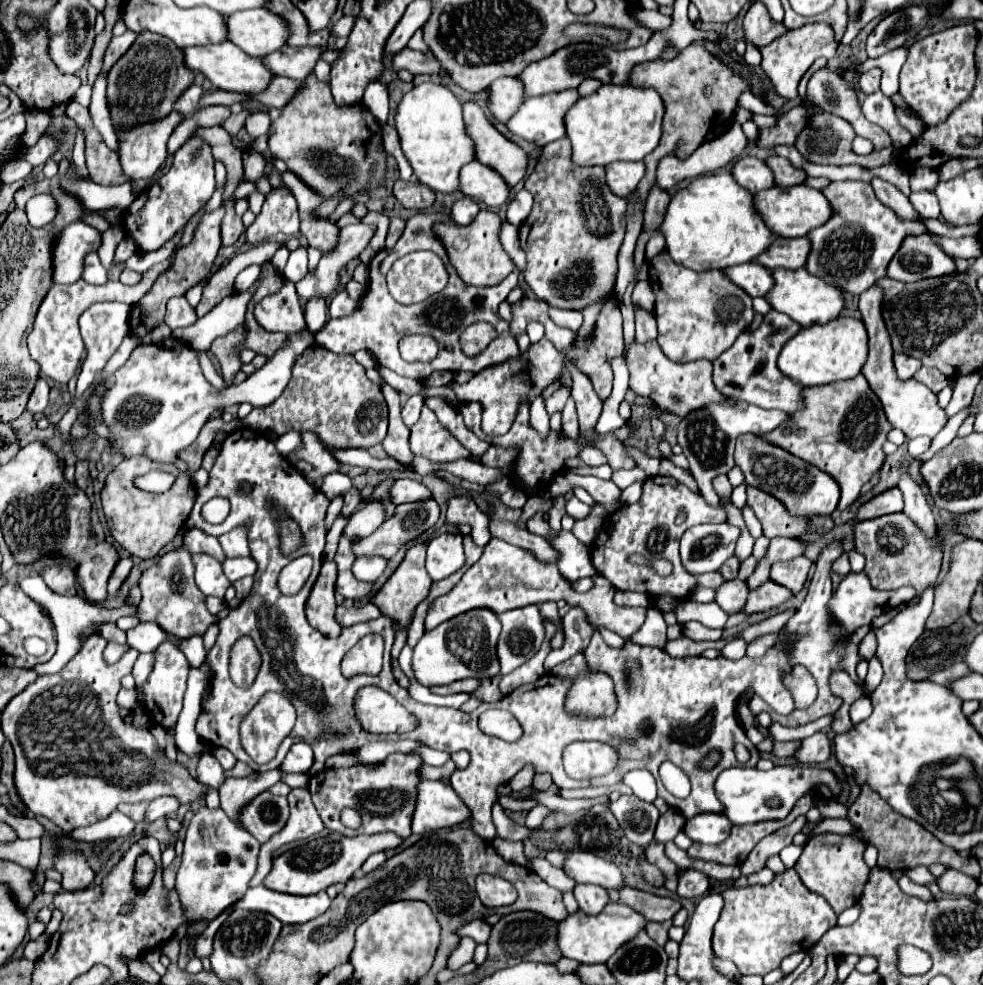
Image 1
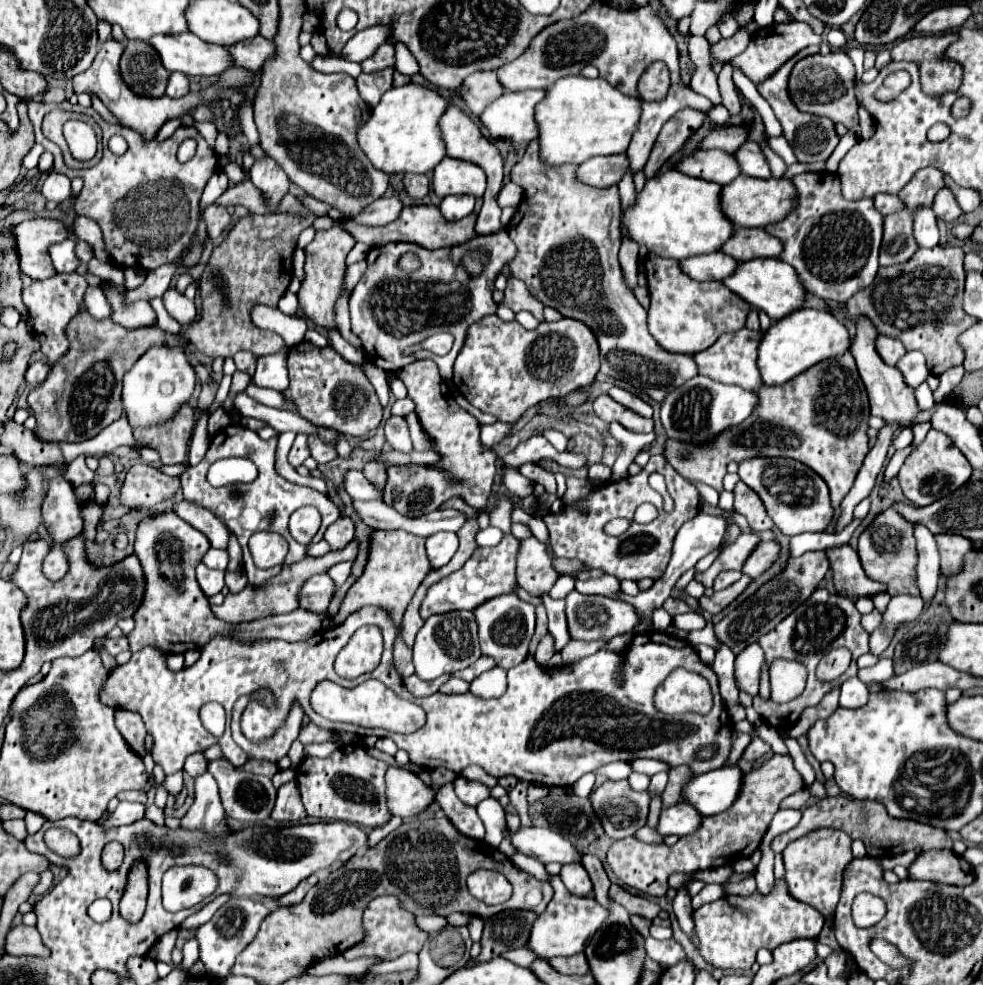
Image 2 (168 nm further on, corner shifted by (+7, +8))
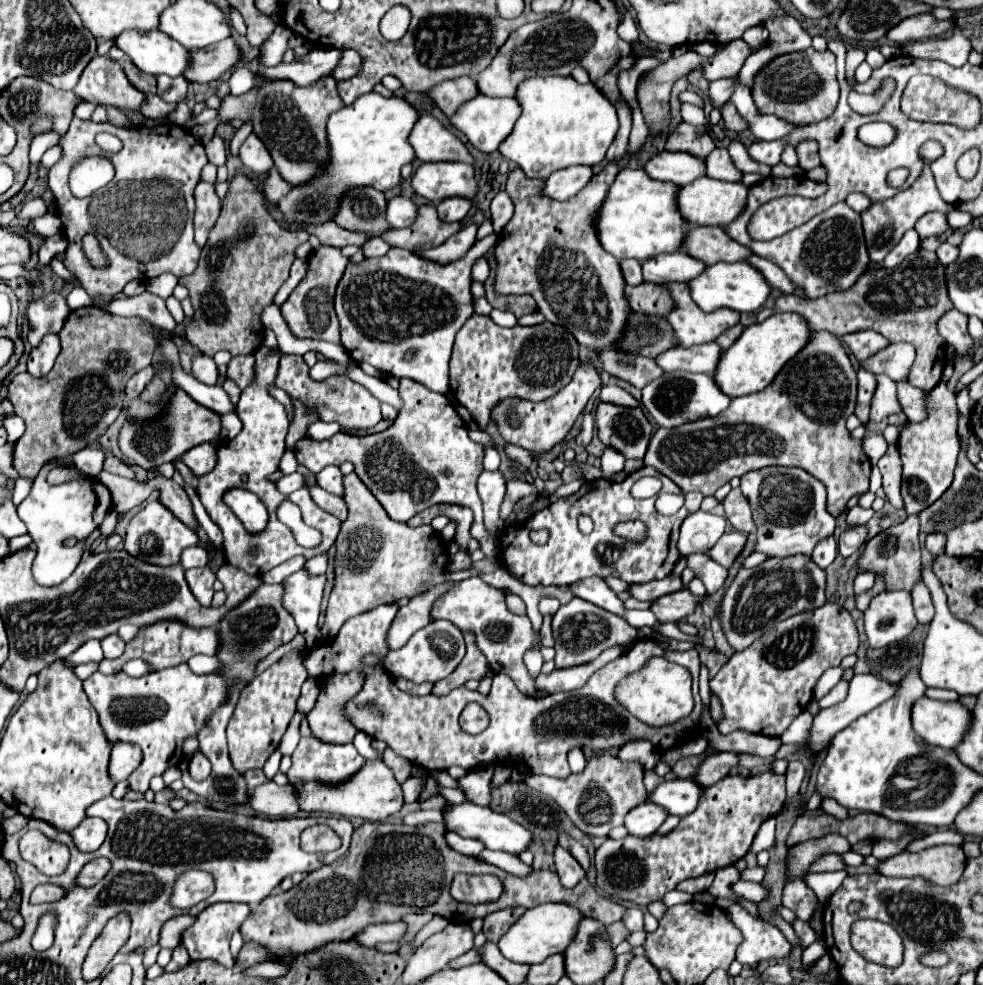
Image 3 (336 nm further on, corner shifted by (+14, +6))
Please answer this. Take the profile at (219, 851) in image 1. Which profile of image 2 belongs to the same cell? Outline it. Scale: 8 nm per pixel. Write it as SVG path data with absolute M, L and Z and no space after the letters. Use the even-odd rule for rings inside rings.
M209 770L195 778L195 802L183 816L181 826L185 826L187 830L205 828L205 832L215 834L219 838L223 838L231 830L219 800L217 782Z

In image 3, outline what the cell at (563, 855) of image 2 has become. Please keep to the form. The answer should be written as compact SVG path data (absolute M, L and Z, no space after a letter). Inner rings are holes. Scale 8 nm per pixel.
M454 804L450 810L444 810L444 820L446 820L446 828L450 832L480 840L490 850L502 850L508 854L522 854L524 850L530 850L530 846L532 846L532 832L528 828L510 820L504 814L498 814L498 812L478 806L478 804Z

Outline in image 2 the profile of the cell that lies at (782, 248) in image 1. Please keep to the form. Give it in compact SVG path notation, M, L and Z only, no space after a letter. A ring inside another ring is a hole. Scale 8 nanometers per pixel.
M735 228L731 238L721 246L721 252L737 262L767 258L781 254L781 242L767 234L763 228Z

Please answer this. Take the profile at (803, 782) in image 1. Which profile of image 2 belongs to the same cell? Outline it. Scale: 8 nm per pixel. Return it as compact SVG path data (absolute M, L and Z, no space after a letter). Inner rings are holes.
M723 766L695 776L681 790L681 800L693 806L701 816L727 810L741 790L741 768Z

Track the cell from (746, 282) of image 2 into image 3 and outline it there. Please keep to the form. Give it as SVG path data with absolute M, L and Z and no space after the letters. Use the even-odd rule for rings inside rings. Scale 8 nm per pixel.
M716 262L712 266L708 266L700 276L696 276L694 280L688 282L690 292L694 302L704 310L704 312L712 312L716 308L732 308L738 312L758 312L764 302L770 296L770 284L766 284L762 272L758 272L758 268L754 268L748 262Z

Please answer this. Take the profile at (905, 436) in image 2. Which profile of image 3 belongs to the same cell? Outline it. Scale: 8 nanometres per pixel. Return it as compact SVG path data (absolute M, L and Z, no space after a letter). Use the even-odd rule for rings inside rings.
M882 434L864 438L864 454L870 458L872 464L876 464L886 454L886 450L888 450L888 442Z

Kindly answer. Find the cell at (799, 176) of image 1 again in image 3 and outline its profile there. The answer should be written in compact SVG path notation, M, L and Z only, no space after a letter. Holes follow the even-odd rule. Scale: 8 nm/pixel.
M718 146L706 158L706 174L714 180L728 180L728 182L738 182L744 176L744 172L740 172L732 162L726 146Z

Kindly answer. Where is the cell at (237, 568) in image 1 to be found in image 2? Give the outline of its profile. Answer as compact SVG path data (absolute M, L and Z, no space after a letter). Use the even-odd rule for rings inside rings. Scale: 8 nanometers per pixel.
M211 548L203 560L201 560L205 566L209 568L219 568L219 570L225 570L227 568L227 562L229 562L229 556L227 556L227 550L217 550L217 548Z

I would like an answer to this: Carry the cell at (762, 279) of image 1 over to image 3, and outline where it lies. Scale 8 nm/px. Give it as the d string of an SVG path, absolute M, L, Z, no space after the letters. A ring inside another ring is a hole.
M674 252L674 254L662 254L646 260L642 264L642 274L646 282L654 284L666 284L666 282L688 282L690 278L698 276L698 272L704 272L706 264L700 260L694 260L694 256L688 256L686 252Z

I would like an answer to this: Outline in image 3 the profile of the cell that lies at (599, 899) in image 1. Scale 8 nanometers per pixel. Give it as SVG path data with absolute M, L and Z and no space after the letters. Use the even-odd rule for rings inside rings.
M556 846L556 850L554 850L554 864L556 864L560 884L564 888L574 888L584 878L582 866L560 846Z

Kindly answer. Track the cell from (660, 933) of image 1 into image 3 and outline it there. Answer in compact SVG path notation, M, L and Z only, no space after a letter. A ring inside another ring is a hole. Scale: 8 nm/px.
M614 922L608 926L608 934L610 934L612 946L618 946L620 942L624 942L630 936L630 930L622 922Z

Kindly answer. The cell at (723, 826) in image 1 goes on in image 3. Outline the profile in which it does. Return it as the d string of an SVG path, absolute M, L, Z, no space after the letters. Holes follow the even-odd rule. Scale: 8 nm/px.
M644 802L644 804L636 806L632 812L628 812L626 828L632 836L646 838L646 836L652 836L664 824L666 818L668 818L668 814L664 808L658 808L656 804L650 804L650 802Z

